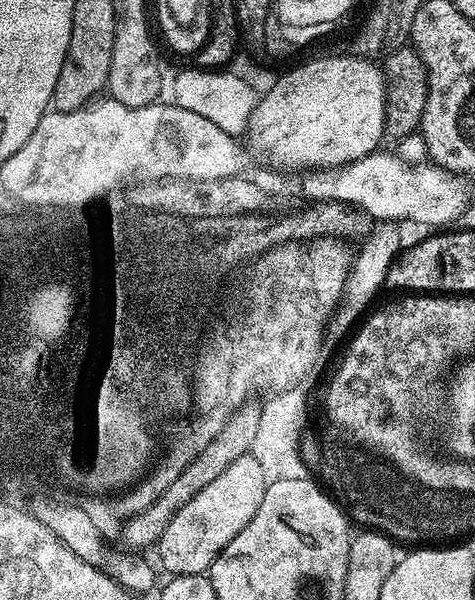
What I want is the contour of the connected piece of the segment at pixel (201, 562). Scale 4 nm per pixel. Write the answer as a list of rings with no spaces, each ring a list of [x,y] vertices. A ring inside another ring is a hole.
[[[246,453],[224,468],[224,472],[202,491],[196,492],[175,512],[157,540],[158,558],[167,570],[167,575],[206,574],[218,553],[233,538],[240,536],[248,520],[256,516],[256,508],[260,508],[260,500],[264,500],[266,488],[259,461]]]

